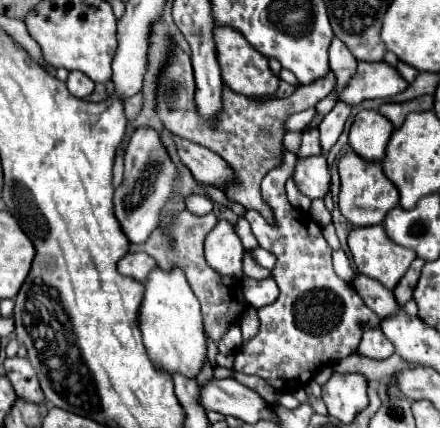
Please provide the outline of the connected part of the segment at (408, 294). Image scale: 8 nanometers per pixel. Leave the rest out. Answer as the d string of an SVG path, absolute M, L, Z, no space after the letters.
M416 259L416 261L410 265L410 269L406 271L406 275L400 279L400 283L396 285L394 297L396 297L398 305L404 305L406 301L412 299L412 293L414 293L414 287L416 287L418 279L420 279L422 267L424 267L424 261L422 261L422 259Z

